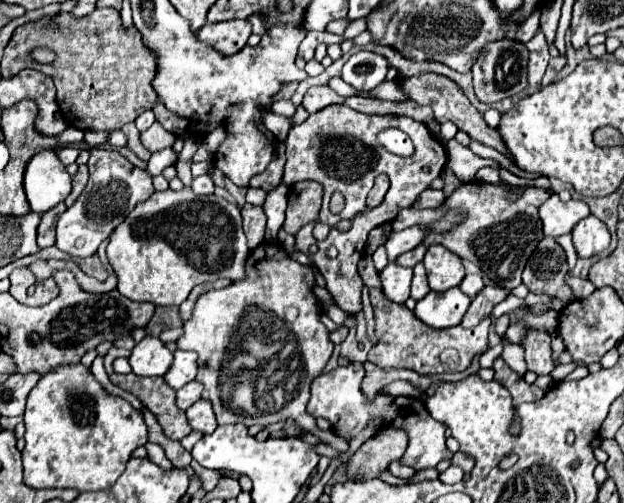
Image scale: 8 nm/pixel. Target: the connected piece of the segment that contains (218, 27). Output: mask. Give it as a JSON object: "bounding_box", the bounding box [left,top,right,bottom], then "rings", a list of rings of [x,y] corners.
{"bounding_box":[196,20,252,55],"rings":[[[230,20],[220,21],[220,23],[206,23],[196,35],[204,43],[212,45],[218,53],[234,55],[246,45],[252,31],[250,31],[250,21]]]}

